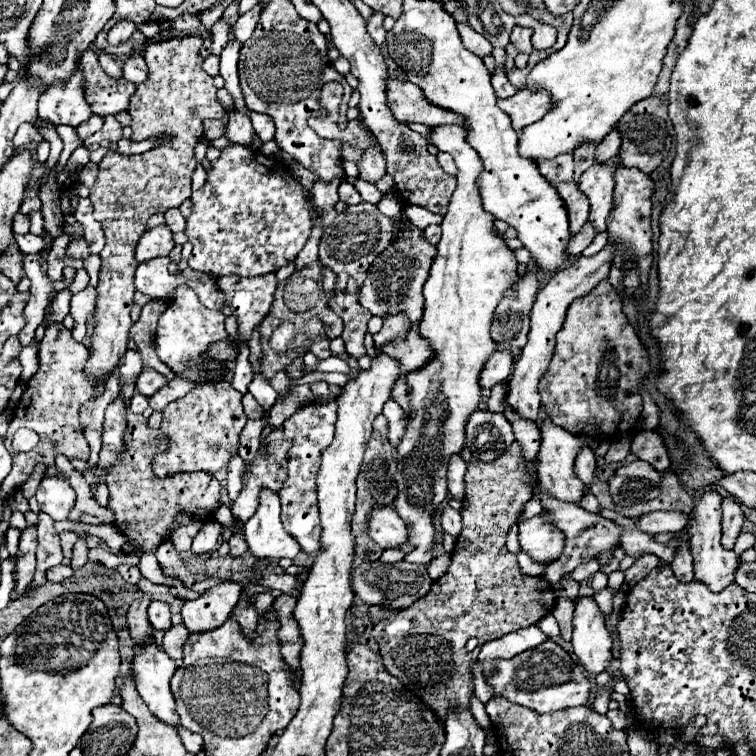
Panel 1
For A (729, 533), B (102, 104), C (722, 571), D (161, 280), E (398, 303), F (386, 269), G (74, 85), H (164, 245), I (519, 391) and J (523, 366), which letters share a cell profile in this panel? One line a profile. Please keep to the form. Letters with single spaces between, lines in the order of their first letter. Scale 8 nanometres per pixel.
A
B
C
D
E F
G
H
I J

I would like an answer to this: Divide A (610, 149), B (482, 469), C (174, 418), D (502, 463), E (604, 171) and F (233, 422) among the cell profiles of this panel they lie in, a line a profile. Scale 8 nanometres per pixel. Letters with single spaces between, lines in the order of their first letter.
A
B D
C F
E

